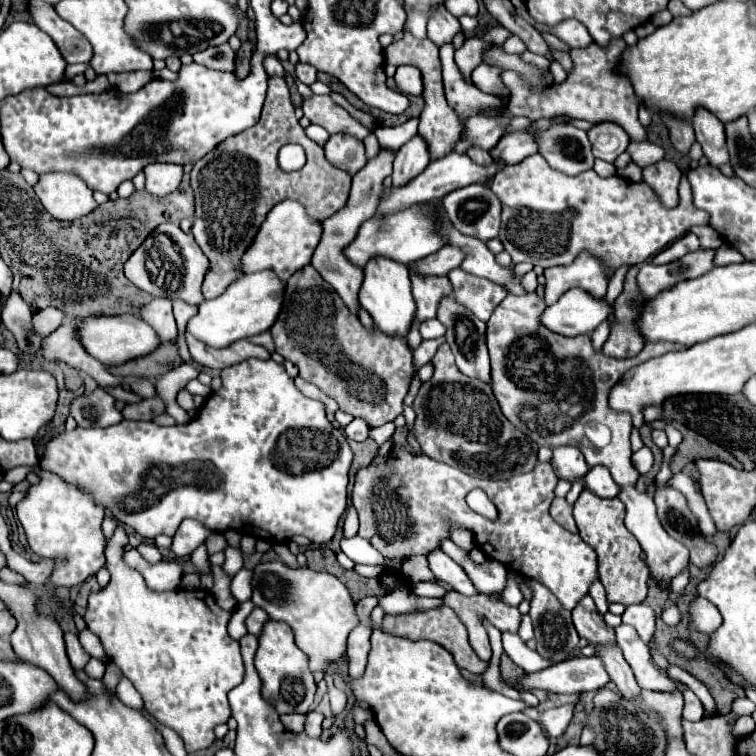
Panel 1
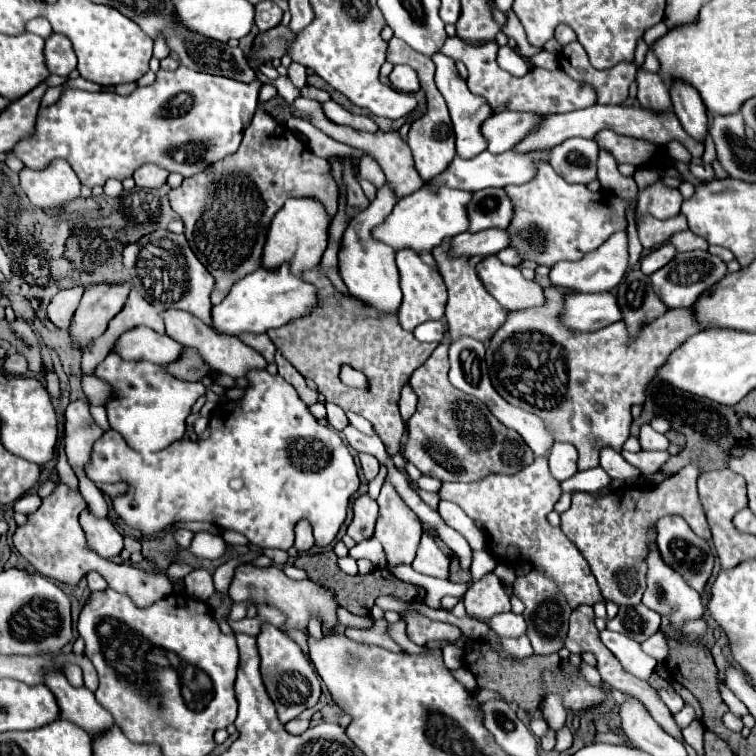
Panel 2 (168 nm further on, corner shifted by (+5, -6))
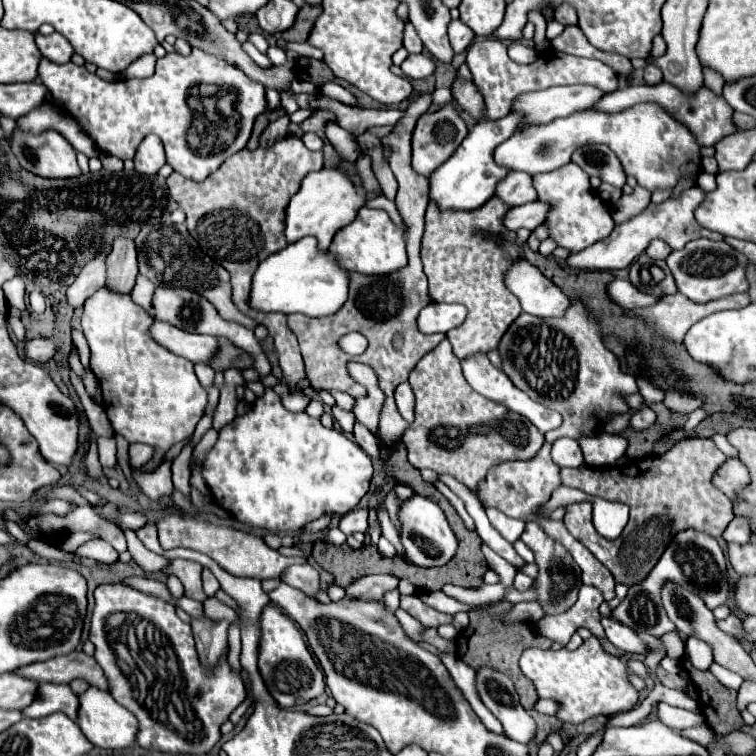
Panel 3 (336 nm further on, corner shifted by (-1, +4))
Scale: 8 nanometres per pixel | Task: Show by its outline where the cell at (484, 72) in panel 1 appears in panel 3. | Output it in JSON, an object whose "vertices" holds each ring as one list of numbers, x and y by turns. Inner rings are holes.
{"vertices":[[481,37,475,39,469,49,467,49,467,67,473,75,473,83,479,89,479,93,483,95,483,103,485,103,485,117,487,119,501,119,511,111,513,101,523,95,523,93,531,93,531,91,541,91,553,85,577,85,577,83,585,83,585,85,595,85,601,91,617,91,617,75,615,71,595,59,583,59,583,57,575,57,575,55,567,55,555,49,547,49,539,55,539,59,531,65,517,65,509,59,505,45,495,39,495,37]]}

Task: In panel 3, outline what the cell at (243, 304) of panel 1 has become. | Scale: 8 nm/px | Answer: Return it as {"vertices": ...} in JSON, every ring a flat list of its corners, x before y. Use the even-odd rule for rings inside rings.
{"vertices":[[303,237,289,247,269,255,253,275,249,305,259,311,303,313,309,317,325,317,337,313,347,301,349,271,329,253,321,251,315,237]]}

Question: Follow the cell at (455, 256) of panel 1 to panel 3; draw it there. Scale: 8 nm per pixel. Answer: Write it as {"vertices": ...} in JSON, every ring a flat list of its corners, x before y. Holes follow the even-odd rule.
{"vertices":[[533,201,533,203,527,203,527,205,519,205,519,207,513,207,507,215,505,215,505,227,511,229,511,231,517,231,521,227,533,231,535,227,539,227,547,213,549,213,549,205,543,203,543,201]]}

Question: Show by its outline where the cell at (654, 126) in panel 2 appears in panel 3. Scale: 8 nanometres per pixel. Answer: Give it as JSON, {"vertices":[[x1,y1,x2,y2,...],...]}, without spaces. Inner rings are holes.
{"vertices":[[661,81,659,85,641,85,641,87,625,87,625,89,617,89,613,93,607,93,607,97,603,97,593,109,603,109,607,113,617,113,617,111,623,111,623,109,629,109,637,103,659,103,661,107,665,107,677,121,685,123,691,133,695,133,699,145,715,145,719,143,723,137,727,135,733,135,737,131,735,123,733,123,733,109,731,105,727,105,727,101,723,101,723,97,715,95,711,89,707,89,705,85,695,91,693,95,691,93,683,93,681,89,677,89,675,85,671,83,665,83]]}

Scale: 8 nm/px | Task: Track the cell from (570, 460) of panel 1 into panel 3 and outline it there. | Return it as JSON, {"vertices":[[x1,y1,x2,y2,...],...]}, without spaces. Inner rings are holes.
{"vertices":[[567,437,557,439,553,443,551,457,555,459,559,467,581,467,583,465,583,453,575,439,567,439]]}

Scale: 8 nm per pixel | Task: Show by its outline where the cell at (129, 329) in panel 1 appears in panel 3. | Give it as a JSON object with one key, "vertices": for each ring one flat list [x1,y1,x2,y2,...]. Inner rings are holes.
{"vertices":[[155,321,151,327,151,335,157,343,167,347,171,353,177,353,193,363,197,361,211,361,211,357,217,353,219,343,213,335,195,335,181,331,173,325,167,325,163,321]]}

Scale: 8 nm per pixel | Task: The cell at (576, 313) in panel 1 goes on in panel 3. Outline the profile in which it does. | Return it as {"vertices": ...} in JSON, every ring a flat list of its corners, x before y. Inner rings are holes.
{"vertices":[[615,279,613,283,609,283,607,291,609,291,609,297,625,309,647,307,647,305,655,305,655,301,661,301,661,297,639,293,639,289,635,289,635,285,631,285,631,281,625,281,625,279]]}

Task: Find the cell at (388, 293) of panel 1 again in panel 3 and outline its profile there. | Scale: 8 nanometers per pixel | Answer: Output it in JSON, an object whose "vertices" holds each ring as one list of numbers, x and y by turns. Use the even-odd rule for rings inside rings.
{"vertices":[[361,207,355,221,349,223,333,237,329,251,335,257,339,257,339,263,345,269,365,273,365,275,387,275,407,265,403,229,397,227,383,209]]}

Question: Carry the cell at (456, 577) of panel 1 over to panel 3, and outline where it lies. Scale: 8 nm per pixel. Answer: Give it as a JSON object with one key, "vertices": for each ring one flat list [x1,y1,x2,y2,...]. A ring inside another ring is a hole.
{"vertices":[[411,495,399,507,399,523,401,523,401,545,411,563,415,563,419,567,445,565,455,555,457,539,445,519,445,513,431,499,421,497,421,495]]}

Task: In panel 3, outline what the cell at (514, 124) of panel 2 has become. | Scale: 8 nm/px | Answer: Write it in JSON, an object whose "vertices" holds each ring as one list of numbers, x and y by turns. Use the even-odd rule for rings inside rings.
{"vertices":[[571,85,571,87,551,87,537,93,527,93,519,97,513,111,523,113,525,125,529,123,551,123,557,117,567,117,575,111,585,111,593,107,605,93,593,85]]}

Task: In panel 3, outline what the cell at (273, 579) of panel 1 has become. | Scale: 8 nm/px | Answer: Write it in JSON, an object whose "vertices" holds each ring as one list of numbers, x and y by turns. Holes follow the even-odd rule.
{"vertices":[[167,515,165,519,157,521,157,531,159,531,159,543,163,549,185,547,185,549,205,553,213,561,217,561,227,573,237,575,237,577,257,577,257,579,281,577,281,571,285,567,289,567,289,557,283,557,281,553,271,551,261,537,249,535,249,533,243,533,243,531,237,531,231,527,195,521,193,517]]}

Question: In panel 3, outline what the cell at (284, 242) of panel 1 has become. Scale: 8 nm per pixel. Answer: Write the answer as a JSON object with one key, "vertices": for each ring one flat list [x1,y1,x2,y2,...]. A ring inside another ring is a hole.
{"vertices":[[323,167,321,171,313,171,303,179,301,189,291,197,291,203,287,207,285,237,289,243,293,243,305,235,313,235,317,237,321,249,329,249,333,235,345,225,349,225,363,205,365,195,357,191,357,187,343,169]]}

